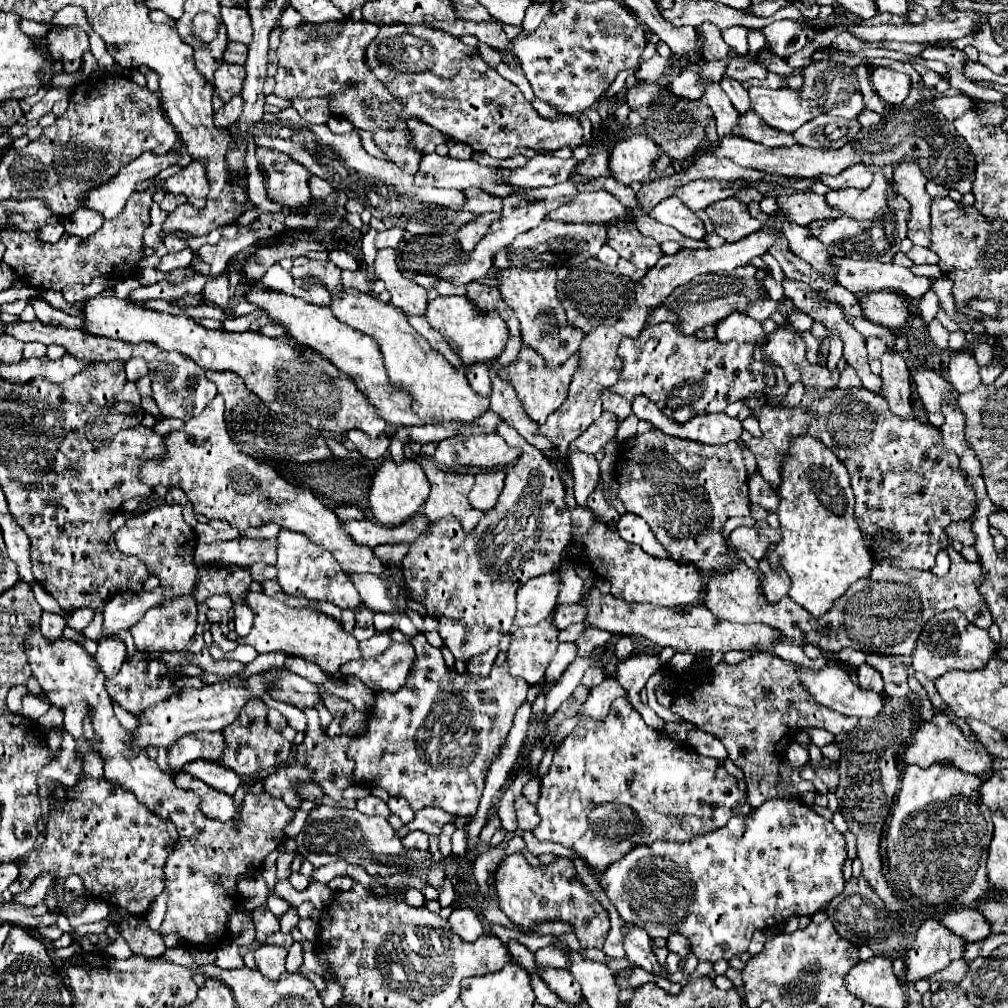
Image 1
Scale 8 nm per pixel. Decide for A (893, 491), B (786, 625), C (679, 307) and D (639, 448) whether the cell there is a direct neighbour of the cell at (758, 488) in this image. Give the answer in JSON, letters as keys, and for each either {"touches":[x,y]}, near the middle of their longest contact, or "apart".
{"A":{"touches":[835,456]},"B":{"touches":[834,602]},"C":"apart","D":{"touches":[748,490]}}

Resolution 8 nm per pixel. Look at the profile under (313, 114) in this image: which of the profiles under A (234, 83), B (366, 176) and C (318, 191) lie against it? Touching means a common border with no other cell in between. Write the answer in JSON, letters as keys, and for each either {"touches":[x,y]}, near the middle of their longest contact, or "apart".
{"A":"apart","B":{"touches":[306,121]},"C":"apart"}

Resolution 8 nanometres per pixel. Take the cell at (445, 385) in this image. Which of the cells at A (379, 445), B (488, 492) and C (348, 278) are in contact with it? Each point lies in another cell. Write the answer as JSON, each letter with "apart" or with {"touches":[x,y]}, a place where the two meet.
{"A":"apart","B":"apart","C":{"touches":[358,290]}}

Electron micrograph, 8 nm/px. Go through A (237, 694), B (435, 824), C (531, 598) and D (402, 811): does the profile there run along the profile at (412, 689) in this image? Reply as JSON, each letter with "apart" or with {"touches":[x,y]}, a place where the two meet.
{"A":"apart","B":{"touches":[438,809]},"C":"apart","D":{"touches":[405,800]}}

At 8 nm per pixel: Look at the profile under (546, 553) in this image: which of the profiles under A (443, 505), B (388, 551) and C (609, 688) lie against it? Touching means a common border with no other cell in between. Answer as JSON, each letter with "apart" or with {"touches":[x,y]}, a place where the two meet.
{"A":{"touches":[460,521]},"B":{"touches":[405,555]},"C":"apart"}

